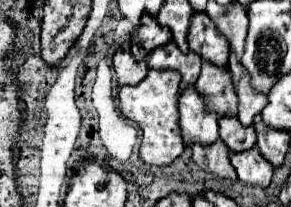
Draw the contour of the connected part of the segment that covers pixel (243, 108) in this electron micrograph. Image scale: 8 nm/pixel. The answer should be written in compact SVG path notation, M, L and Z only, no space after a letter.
M230 54L230 64L228 64L232 74L240 74L240 78L234 82L234 90L238 96L238 120L244 126L252 126L252 120L256 114L262 112L262 108L266 106L266 96L258 94L252 86L250 86L250 76L248 72L242 68L242 64L234 58L234 54Z

